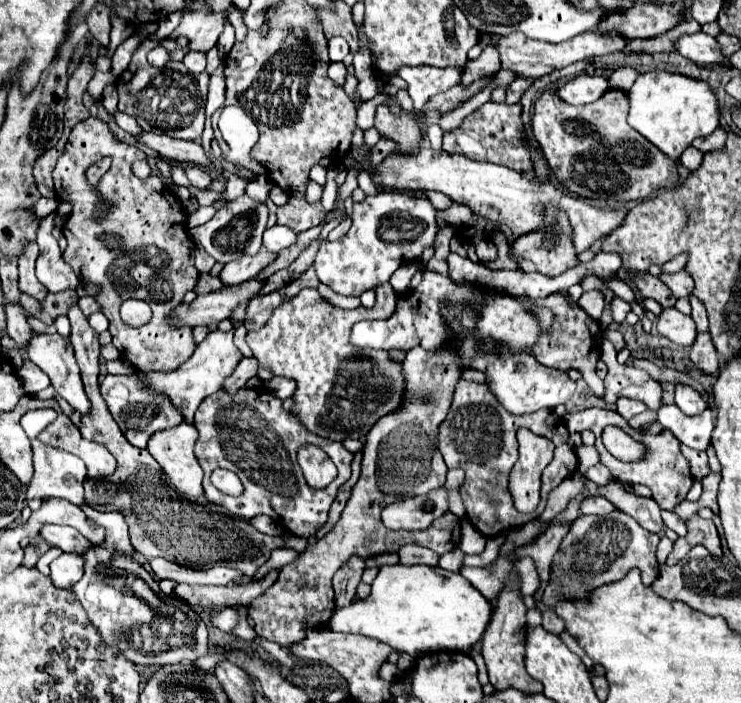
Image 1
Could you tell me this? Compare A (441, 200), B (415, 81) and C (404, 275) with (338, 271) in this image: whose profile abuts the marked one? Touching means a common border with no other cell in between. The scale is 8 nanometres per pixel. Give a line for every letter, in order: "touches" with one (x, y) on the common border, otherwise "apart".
A: touches (431, 201)
B: apart
C: touches (401, 264)

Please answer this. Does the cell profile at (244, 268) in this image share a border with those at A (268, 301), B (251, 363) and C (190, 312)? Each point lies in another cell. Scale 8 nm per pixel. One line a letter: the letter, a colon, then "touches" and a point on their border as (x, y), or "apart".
A: apart
B: apart
C: touches (242, 282)

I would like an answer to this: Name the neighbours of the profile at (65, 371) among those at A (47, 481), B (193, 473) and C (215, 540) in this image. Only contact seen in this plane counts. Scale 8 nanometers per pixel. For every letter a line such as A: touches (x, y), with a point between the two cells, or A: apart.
A: apart
B: apart
C: touches (81, 378)

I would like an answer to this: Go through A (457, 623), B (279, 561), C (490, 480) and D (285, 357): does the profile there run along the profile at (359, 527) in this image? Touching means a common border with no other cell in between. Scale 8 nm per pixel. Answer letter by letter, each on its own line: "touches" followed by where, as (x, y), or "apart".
A: touches (330, 617)
B: touches (290, 562)
C: touches (450, 406)
D: touches (393, 409)

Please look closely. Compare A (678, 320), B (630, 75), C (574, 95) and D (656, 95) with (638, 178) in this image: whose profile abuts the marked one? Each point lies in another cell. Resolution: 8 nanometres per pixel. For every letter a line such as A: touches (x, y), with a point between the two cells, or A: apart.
A: apart
B: touches (619, 88)
C: touches (578, 104)
D: touches (648, 138)

